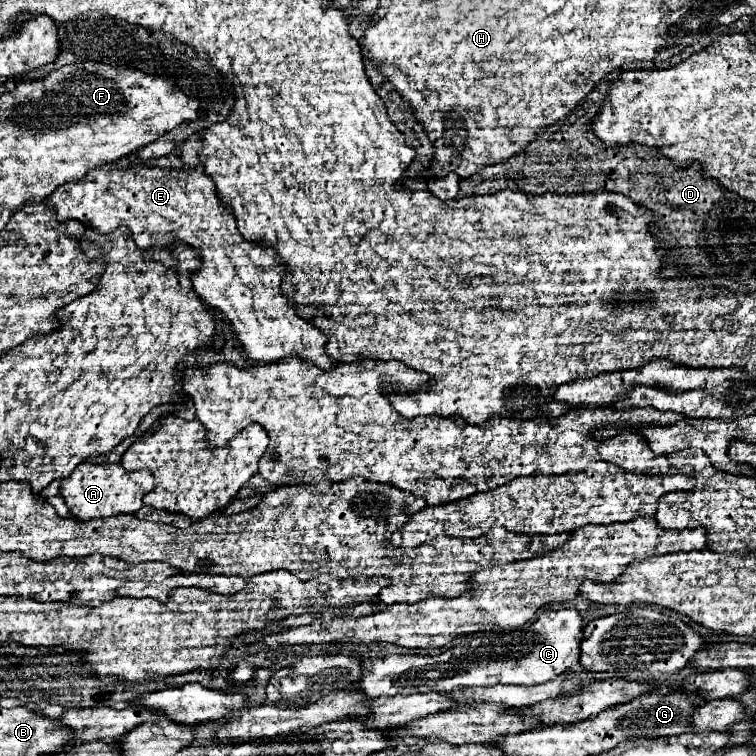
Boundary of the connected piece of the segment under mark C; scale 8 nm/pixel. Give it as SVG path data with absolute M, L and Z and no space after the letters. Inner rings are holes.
M546 609L540 613L540 617L534 621L534 623L528 623L526 627L518 629L518 631L502 631L502 633L472 633L472 635L466 635L462 643L458 643L456 647L452 649L446 649L438 655L388 655L384 659L362 659L362 681L358 681L358 685L352 685L352 687L358 687L362 689L370 699L376 699L376 697L382 697L382 695L412 695L412 693L428 693L428 691L442 691L442 693L448 693L452 689L458 689L458 687L492 687L492 685L498 685L498 683L510 683L510 685L538 685L538 683L546 683L546 681L552 681L554 677L562 675L566 669L570 669L574 663L580 661L580 641L582 641L582 629L584 629L584 621L580 617L580 613L576 609Z

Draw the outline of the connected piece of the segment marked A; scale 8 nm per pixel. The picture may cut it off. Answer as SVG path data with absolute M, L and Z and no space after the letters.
M82 463L68 479L62 479L60 495L64 497L70 513L88 521L94 517L110 517L118 513L136 513L142 507L142 497L154 489L154 475L148 469L128 473L122 465L94 465Z

